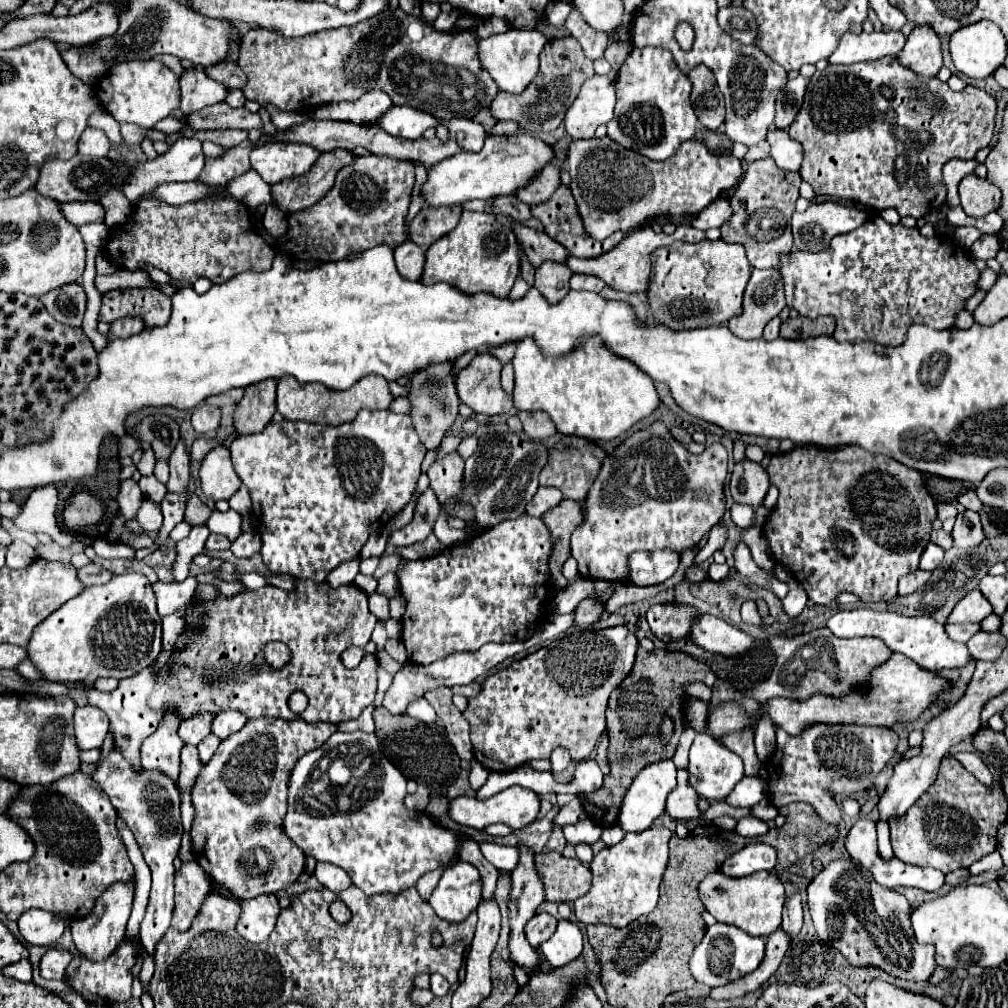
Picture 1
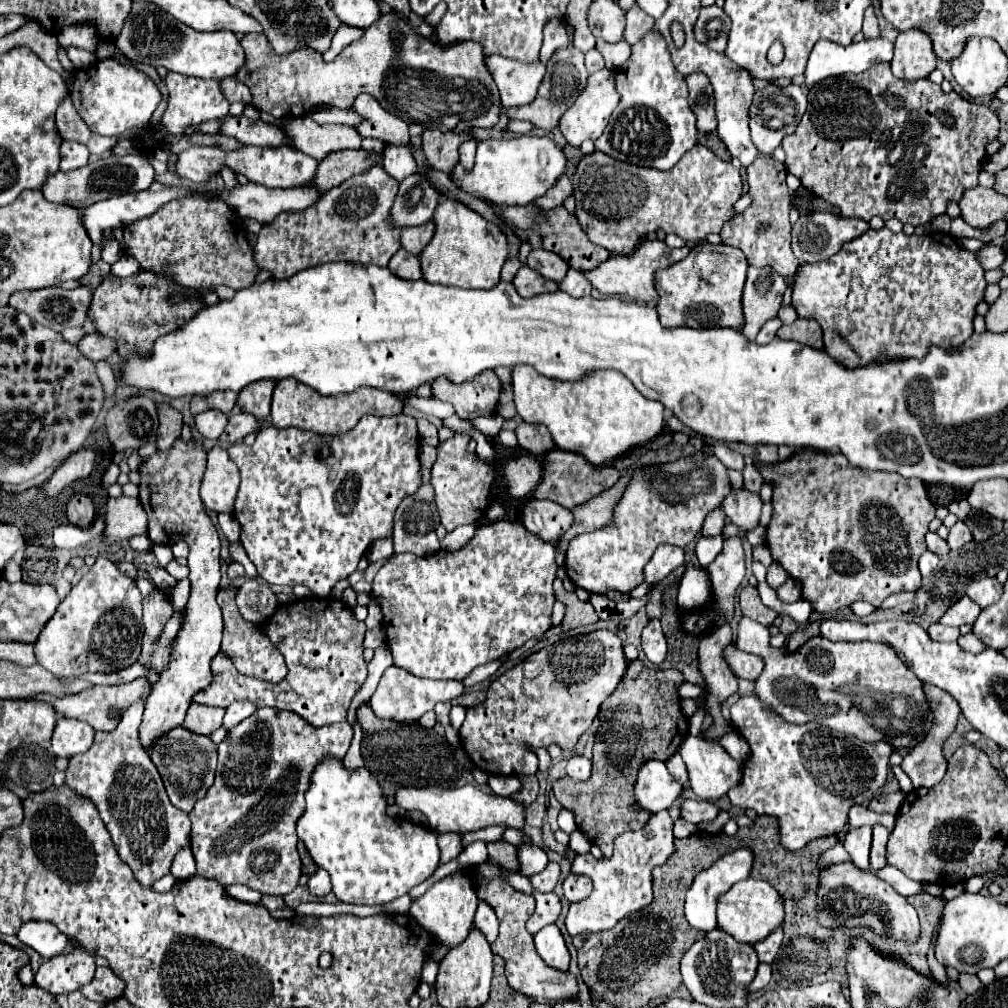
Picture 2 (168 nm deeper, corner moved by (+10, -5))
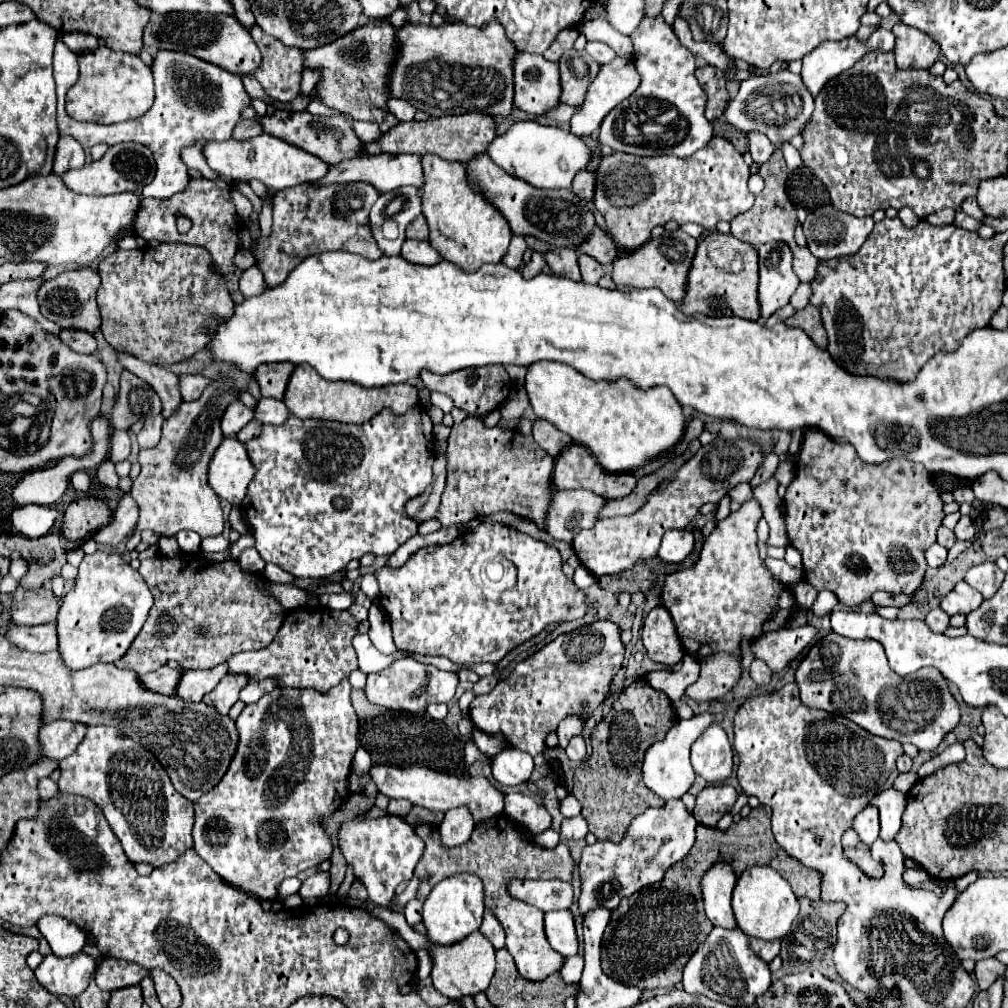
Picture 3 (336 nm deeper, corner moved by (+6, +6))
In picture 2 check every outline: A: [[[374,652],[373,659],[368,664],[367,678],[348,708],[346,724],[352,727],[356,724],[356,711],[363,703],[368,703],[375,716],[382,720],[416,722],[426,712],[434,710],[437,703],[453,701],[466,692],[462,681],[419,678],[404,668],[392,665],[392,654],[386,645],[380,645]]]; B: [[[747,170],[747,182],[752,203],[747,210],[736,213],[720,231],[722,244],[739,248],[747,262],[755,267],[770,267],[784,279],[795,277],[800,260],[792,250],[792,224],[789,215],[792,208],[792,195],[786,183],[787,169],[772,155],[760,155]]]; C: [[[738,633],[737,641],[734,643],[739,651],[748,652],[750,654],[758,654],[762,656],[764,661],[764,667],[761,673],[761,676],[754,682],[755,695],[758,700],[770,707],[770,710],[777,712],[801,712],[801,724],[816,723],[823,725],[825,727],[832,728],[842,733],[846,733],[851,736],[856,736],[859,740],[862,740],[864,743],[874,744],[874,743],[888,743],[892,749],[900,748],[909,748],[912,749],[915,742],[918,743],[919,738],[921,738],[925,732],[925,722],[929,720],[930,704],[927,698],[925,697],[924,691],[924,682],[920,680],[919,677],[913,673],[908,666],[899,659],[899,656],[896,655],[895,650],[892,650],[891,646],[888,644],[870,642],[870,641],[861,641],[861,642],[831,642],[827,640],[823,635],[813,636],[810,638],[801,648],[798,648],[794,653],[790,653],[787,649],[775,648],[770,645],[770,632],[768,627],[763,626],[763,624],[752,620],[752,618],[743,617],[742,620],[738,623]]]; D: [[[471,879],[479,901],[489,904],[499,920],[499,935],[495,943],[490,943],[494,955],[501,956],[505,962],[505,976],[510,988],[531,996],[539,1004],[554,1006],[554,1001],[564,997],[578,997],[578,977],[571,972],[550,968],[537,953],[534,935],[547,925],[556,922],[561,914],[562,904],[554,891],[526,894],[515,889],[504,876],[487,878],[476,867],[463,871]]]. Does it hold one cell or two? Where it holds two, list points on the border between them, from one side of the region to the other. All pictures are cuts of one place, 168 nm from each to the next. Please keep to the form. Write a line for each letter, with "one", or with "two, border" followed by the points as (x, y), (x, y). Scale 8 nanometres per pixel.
A: two, border (392, 665), (380, 677), (368, 702)
B: one
C: one
D: two, border (535, 898), (534, 909), (525, 923), (526, 928), (533, 935)

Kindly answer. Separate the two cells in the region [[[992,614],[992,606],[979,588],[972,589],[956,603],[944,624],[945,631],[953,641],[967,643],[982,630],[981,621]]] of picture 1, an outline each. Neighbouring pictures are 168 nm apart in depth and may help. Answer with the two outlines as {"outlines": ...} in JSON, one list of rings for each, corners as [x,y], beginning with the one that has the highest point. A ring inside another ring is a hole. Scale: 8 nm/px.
{"outlines":[[[[972,589],[956,603],[953,611],[949,614],[946,623],[981,623],[983,619],[993,614],[989,601],[978,589]]],[[[980,623],[944,624],[949,638],[959,643],[967,643],[971,637],[981,631]]]]}

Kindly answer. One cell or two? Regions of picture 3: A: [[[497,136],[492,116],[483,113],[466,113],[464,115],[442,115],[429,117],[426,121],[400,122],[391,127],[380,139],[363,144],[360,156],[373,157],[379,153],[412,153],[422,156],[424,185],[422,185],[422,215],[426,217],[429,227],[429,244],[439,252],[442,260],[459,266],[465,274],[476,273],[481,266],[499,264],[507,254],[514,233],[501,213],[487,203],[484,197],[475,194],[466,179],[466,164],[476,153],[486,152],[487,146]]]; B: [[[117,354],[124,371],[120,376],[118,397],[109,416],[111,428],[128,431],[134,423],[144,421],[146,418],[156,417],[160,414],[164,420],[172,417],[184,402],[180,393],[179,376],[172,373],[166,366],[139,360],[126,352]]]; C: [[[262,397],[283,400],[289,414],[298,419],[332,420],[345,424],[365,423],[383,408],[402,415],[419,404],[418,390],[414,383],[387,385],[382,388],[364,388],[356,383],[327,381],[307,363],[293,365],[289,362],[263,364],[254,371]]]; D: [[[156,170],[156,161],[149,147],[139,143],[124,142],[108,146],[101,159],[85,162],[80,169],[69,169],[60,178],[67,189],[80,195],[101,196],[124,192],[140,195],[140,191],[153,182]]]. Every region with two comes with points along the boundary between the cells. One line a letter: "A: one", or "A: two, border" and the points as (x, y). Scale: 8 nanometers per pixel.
A: two, border (421, 155), (431, 152), (446, 160), (465, 164)
B: two, border (124, 370), (129, 370), (151, 387), (160, 400), (162, 413)
C: two, border (296, 365), (290, 372), (283, 399)
D: one

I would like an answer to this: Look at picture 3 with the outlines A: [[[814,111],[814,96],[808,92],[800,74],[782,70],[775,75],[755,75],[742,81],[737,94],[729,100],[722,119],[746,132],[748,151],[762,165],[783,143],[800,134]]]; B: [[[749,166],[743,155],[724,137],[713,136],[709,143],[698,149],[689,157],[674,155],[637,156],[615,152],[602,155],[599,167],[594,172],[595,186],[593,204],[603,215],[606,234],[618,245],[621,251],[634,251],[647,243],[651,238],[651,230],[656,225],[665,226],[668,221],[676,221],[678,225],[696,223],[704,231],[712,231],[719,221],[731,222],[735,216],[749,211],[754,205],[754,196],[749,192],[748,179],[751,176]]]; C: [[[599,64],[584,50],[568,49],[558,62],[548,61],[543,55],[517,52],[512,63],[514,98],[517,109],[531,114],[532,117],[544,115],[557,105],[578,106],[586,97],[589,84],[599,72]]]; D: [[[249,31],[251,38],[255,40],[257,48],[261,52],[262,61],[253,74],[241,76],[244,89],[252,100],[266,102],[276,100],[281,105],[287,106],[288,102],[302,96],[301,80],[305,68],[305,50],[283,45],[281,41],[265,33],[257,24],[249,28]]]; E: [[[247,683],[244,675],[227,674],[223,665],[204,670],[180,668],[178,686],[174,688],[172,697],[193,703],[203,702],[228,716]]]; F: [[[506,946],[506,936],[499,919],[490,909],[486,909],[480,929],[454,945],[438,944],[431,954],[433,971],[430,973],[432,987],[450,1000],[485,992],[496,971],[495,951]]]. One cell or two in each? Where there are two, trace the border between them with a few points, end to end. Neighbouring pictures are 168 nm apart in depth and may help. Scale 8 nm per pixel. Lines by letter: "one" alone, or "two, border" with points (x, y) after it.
A: two, border (746, 132), (762, 132), (776, 146)
B: one
C: two, border (558, 62), (559, 83), (560, 103)
D: two, border (253, 74), (261, 87), (271, 100)
E: two, border (226, 673), (201, 699), (202, 701)
F: two, border (480, 930), (488, 940), (495, 950)

